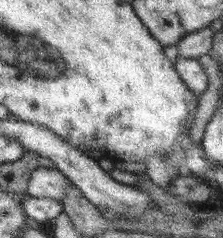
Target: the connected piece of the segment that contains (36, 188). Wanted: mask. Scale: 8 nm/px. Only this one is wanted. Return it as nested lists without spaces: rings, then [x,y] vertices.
[[[40,166],[32,172],[27,192],[32,197],[47,197],[62,202],[69,185],[73,183],[58,169]]]

